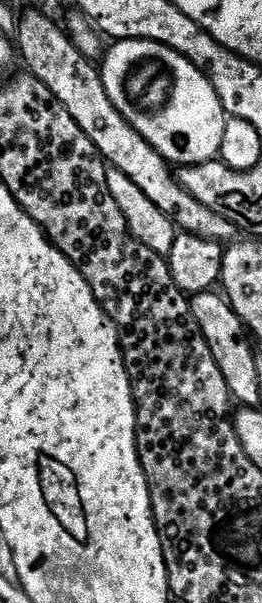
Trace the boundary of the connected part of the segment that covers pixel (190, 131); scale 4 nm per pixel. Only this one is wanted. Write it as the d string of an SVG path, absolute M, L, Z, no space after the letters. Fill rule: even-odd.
M118 39L112 46L104 52L99 67L111 105L171 165L181 163L182 168L187 168L210 162L215 155L215 144L224 133L226 113L203 72L187 57L162 43ZM173 83L178 83L185 95L177 96Z

